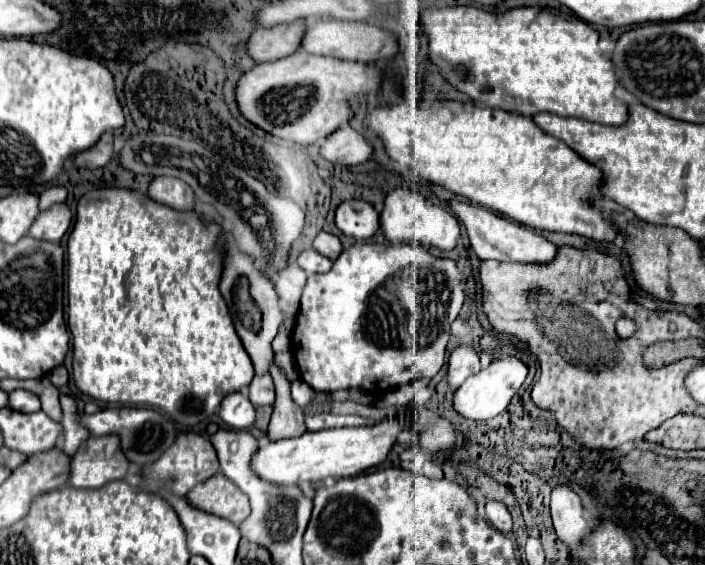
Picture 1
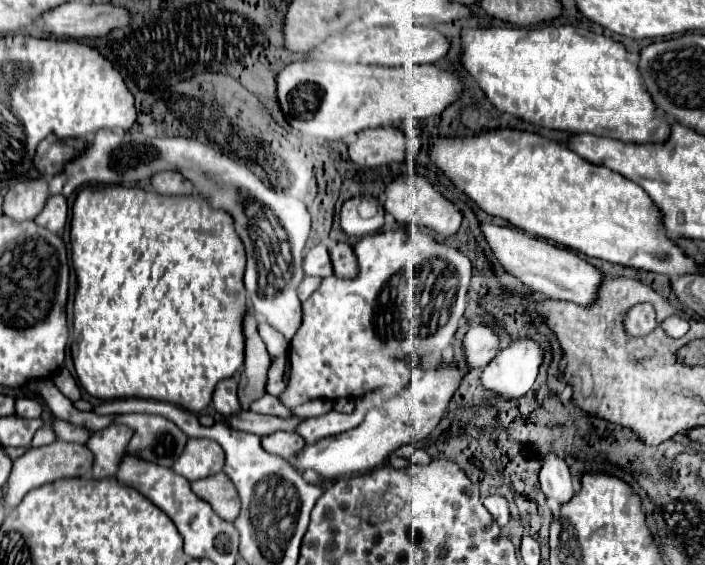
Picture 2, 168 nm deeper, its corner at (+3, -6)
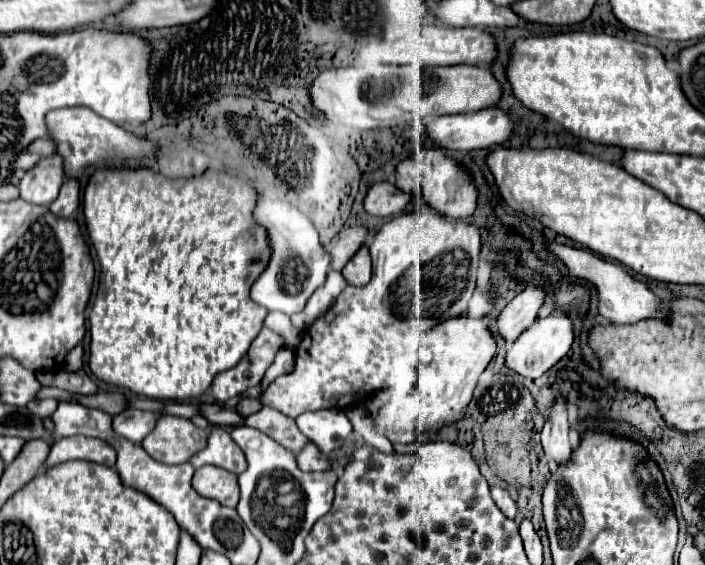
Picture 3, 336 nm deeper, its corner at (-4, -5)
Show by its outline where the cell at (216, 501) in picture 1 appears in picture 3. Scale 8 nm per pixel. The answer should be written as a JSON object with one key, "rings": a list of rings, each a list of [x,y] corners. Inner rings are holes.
{"rings":[[[203,466],[201,470],[195,470],[193,488],[201,496],[213,498],[223,506],[229,506],[229,508],[237,506],[239,484],[237,484],[237,474],[233,472],[227,472],[217,466]]]}

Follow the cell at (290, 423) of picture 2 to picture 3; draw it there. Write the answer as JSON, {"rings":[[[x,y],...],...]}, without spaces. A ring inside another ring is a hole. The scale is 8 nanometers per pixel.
{"rings":[[[207,404],[203,406],[201,414],[215,426],[241,426],[245,422],[245,418],[241,414],[237,414],[235,410],[217,406],[217,404]]]}

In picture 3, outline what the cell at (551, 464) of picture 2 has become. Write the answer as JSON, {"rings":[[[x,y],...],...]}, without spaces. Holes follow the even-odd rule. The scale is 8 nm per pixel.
{"rings":[[[559,398],[555,406],[549,410],[541,432],[543,450],[553,464],[565,464],[571,460],[571,444],[569,444],[569,422],[567,422],[567,406]]]}

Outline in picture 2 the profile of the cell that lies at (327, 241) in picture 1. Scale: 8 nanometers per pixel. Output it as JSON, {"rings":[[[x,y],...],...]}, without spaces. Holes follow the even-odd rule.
{"rings":[[[336,243],[330,247],[330,257],[336,277],[354,277],[358,273],[358,261],[354,249],[348,243]]]}

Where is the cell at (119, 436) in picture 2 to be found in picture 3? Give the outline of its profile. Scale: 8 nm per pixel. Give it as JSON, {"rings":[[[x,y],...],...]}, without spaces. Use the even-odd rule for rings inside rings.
{"rings":[[[127,408],[113,418],[113,430],[131,442],[141,442],[155,428],[155,424],[157,416],[153,412],[135,408]]]}

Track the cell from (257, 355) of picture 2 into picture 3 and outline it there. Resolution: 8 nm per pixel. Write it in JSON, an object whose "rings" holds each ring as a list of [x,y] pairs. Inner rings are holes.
{"rings":[[[245,396],[245,398],[239,400],[239,404],[237,404],[235,408],[237,408],[239,414],[243,414],[243,416],[251,416],[251,414],[259,412],[261,406],[263,406],[263,404],[261,404],[259,398],[247,398],[247,396]]]}

